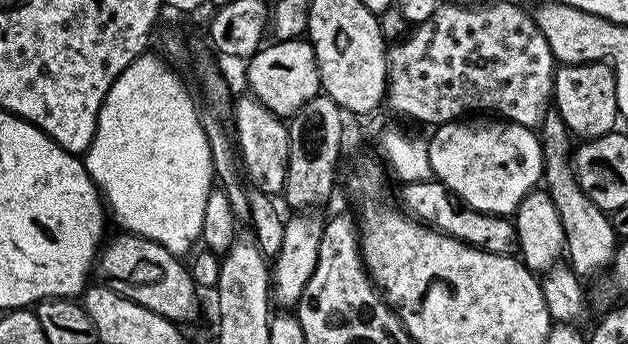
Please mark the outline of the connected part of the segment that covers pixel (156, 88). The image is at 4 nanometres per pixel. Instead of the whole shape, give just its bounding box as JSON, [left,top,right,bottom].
[82,51,214,255]

